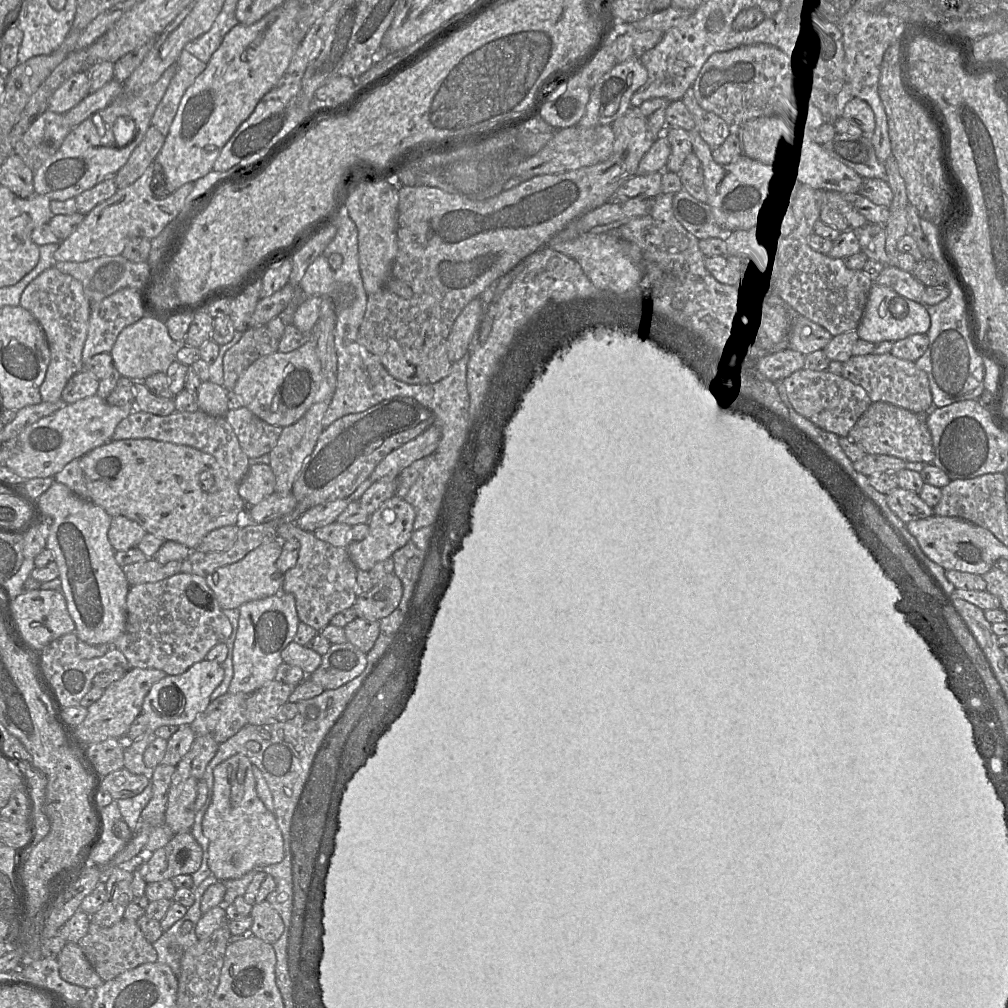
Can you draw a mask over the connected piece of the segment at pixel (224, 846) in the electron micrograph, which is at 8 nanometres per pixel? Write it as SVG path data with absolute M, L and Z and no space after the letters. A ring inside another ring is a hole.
M236 754L218 764L213 775L213 797L202 826L209 839L208 866L214 877L238 879L251 870L281 862L284 858L283 836L274 813L265 807L257 794L250 760Z

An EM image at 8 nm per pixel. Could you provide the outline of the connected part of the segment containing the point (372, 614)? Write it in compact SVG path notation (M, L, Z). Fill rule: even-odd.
M391 573L383 577L368 592L358 595L352 607L359 618L380 620L397 608L402 594L401 580Z

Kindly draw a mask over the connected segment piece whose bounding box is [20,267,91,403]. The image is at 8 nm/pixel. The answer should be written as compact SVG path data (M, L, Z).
M51 267L37 276L23 291L20 306L30 311L42 326L50 349L50 363L40 386L44 402L58 402L73 375L84 369L82 351L87 338L91 303L81 282Z

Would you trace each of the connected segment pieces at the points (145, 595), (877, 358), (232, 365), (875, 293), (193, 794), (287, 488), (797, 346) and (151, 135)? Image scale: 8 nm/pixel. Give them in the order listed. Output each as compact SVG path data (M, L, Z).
M181 572L158 582L130 587L126 625L113 646L125 655L132 668L158 669L168 675L179 675L206 659L214 646L226 643L232 630L206 577Z
M890 352L852 356L843 363L841 375L862 386L872 402L888 402L914 413L925 413L936 408L926 372L918 368L915 362L897 358Z
M266 325L250 327L242 334L238 343L232 346L224 355L224 387L226 390L233 391L233 388L240 375L257 359L270 355L278 351L280 339L275 338Z
M873 283L856 331L859 338L869 342L895 342L913 334L927 334L930 322L931 319L925 305L901 296L892 288Z
M196 735L191 748L176 765L170 786L164 822L174 834L191 831L196 814L194 804L197 797L198 783L203 779L206 767L215 756L219 745L210 735Z
M330 400L314 403L294 424L283 428L276 446L269 453L270 466L276 478L275 492L280 495L291 493L293 484L300 473L303 463L313 452L319 436L323 431L322 420Z
M798 314L794 320L789 348L804 355L824 349L833 335L807 316Z
M150 126L141 143L135 148L125 165L115 174L118 189L133 184L151 165L165 142L163 135L155 126Z

